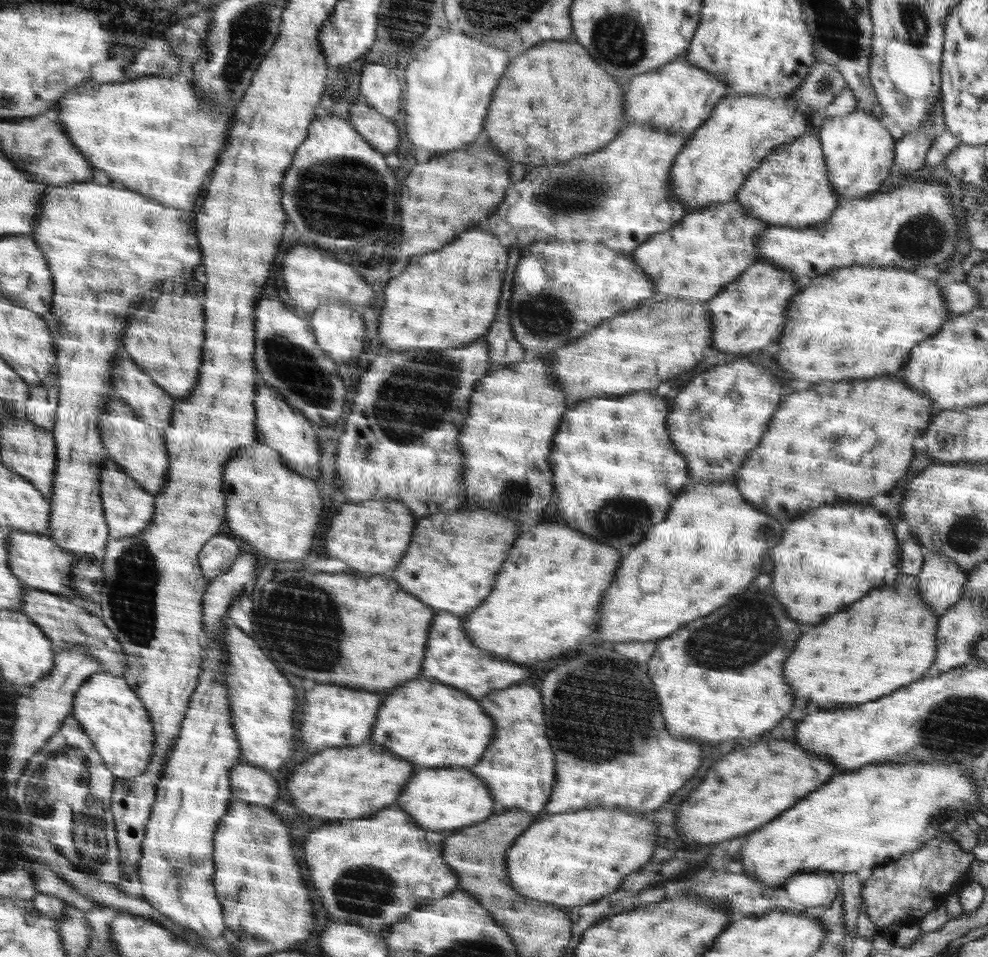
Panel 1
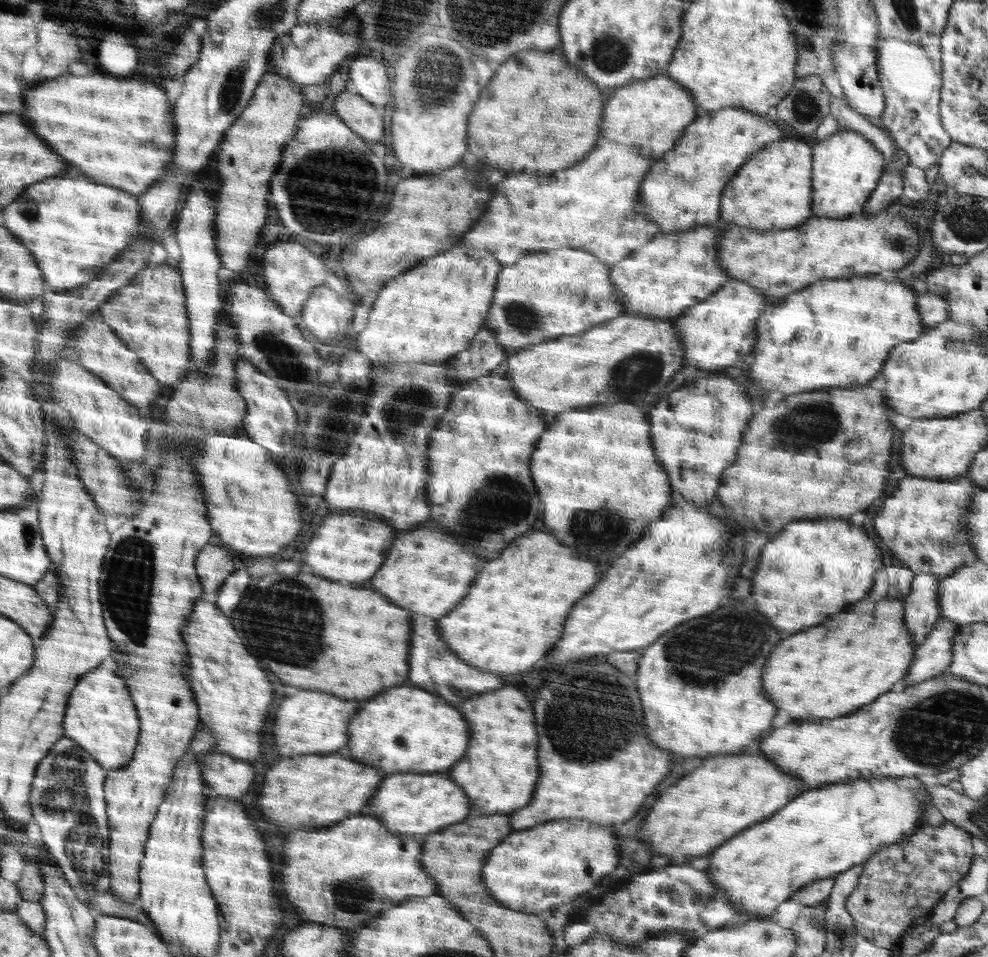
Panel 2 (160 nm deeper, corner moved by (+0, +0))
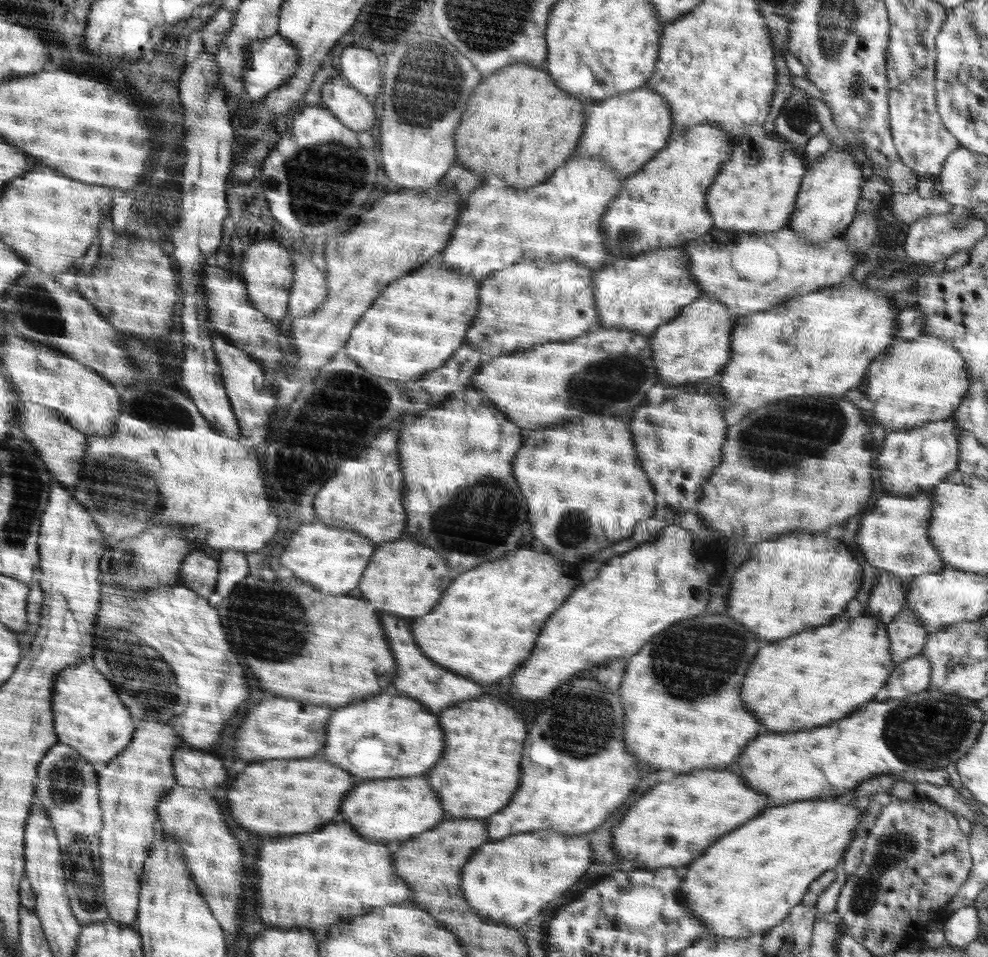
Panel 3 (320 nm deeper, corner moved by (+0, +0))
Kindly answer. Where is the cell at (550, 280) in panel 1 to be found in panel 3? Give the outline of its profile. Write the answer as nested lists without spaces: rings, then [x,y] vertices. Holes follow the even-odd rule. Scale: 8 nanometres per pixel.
[[[569,259],[550,265],[541,260],[526,261],[509,268],[510,270],[500,270],[494,274],[494,278],[482,282],[480,308],[476,314],[478,318],[473,317],[472,325],[465,334],[465,343],[479,350],[482,355],[494,359],[509,353],[521,353],[547,342],[571,340],[598,328],[600,311],[597,310],[593,290],[595,271],[590,267]]]

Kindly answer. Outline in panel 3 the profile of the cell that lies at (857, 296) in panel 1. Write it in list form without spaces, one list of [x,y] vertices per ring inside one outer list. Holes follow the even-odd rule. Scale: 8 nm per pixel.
[[[847,281],[839,285],[831,285],[818,289],[814,292],[801,295],[800,297],[792,296],[788,302],[778,305],[776,309],[771,311],[764,311],[762,313],[753,313],[748,315],[741,315],[735,318],[732,330],[732,354],[730,354],[729,364],[721,371],[722,378],[720,378],[720,392],[722,397],[728,400],[730,404],[736,406],[748,406],[750,410],[764,406],[766,402],[774,402],[778,398],[786,398],[786,396],[802,396],[802,394],[826,394],[826,396],[842,396],[846,390],[861,389],[866,382],[866,376],[870,364],[877,358],[880,358],[884,350],[895,342],[895,328],[897,325],[896,317],[899,311],[893,302],[887,298],[887,292],[879,289],[870,289],[858,282]]]

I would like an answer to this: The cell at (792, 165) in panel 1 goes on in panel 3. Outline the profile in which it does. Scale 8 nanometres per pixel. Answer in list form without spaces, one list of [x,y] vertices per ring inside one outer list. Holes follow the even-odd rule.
[[[757,135],[752,138],[744,136],[730,154],[730,160],[721,166],[720,173],[714,177],[713,184],[706,193],[706,206],[713,215],[713,226],[720,230],[735,231],[738,234],[767,233],[786,228],[789,218],[797,206],[797,194],[801,190],[802,176],[805,176],[806,162],[798,158],[788,144],[776,142],[766,135]]]

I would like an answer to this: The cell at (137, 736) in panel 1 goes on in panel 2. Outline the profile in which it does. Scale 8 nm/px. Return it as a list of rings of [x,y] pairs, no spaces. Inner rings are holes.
[[[105,658],[90,674],[82,675],[82,682],[78,682],[78,690],[74,690],[74,698],[70,699],[70,710],[66,710],[66,736],[78,743],[88,754],[93,755],[102,768],[116,770],[125,767],[134,754],[135,746],[140,734],[139,716],[132,692],[125,679],[113,669],[115,661]]]

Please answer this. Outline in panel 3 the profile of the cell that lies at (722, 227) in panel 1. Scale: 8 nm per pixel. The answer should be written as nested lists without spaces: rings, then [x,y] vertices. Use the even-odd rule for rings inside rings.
[[[684,245],[678,248],[657,248],[651,250],[651,252],[639,254],[634,258],[609,261],[604,268],[595,271],[593,290],[597,310],[600,311],[598,327],[620,328],[622,330],[632,330],[638,334],[651,335],[662,325],[677,317],[685,306],[704,296],[699,284],[689,273],[689,268],[687,268],[689,256],[683,252],[683,248]]]

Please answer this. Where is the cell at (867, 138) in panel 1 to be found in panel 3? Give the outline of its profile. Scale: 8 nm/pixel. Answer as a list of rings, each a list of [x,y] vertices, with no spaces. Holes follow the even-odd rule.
[[[833,148],[828,153],[820,156],[820,159],[810,163],[810,168],[805,174],[805,180],[801,182],[801,190],[797,194],[797,206],[792,217],[789,218],[789,224],[786,228],[793,230],[796,234],[801,234],[808,242],[825,242],[833,240],[834,237],[842,235],[857,214],[857,204],[860,202],[860,192],[867,178],[862,175],[862,166],[856,164],[856,158],[850,150]]]

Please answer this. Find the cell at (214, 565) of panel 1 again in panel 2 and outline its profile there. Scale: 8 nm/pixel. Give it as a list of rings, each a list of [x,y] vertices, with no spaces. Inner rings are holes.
[[[208,544],[198,553],[196,569],[204,592],[216,592],[225,582],[225,578],[238,566],[238,556],[224,547]]]

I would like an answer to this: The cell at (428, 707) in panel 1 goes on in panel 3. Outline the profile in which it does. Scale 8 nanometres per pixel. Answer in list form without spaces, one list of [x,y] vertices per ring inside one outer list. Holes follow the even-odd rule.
[[[389,690],[364,699],[354,706],[336,710],[332,720],[329,720],[328,725],[325,726],[325,746],[317,756],[342,767],[342,770],[350,770],[350,774],[358,778],[366,778],[360,781],[423,775],[441,760],[440,756],[444,756],[442,750],[444,750],[445,733],[440,724],[438,714],[425,708],[415,698]]]

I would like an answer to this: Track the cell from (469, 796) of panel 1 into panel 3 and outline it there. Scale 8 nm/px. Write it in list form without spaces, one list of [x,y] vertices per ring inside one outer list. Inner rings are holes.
[[[423,775],[404,778],[360,781],[342,801],[336,822],[349,822],[353,829],[370,843],[401,843],[426,833],[444,820],[436,791]]]

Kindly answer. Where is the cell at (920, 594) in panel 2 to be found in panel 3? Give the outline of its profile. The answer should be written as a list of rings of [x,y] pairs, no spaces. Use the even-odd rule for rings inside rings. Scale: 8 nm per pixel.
[[[903,608],[892,622],[887,624],[888,641],[893,669],[900,662],[924,649],[929,632],[909,608]]]

